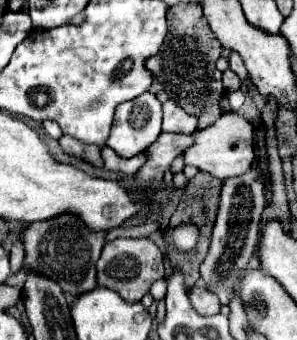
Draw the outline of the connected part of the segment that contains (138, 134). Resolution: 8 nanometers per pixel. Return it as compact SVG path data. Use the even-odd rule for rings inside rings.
M144 92L134 100L116 108L108 146L118 156L136 156L156 142L162 124L162 104L152 92Z

